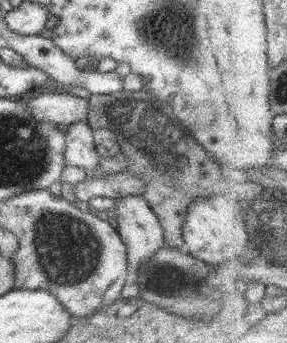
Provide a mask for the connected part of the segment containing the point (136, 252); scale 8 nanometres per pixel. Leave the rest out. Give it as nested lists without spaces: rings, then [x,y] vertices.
[[[140,195],[115,199],[116,232],[125,246],[127,263],[137,268],[158,248],[166,246],[161,224]]]

